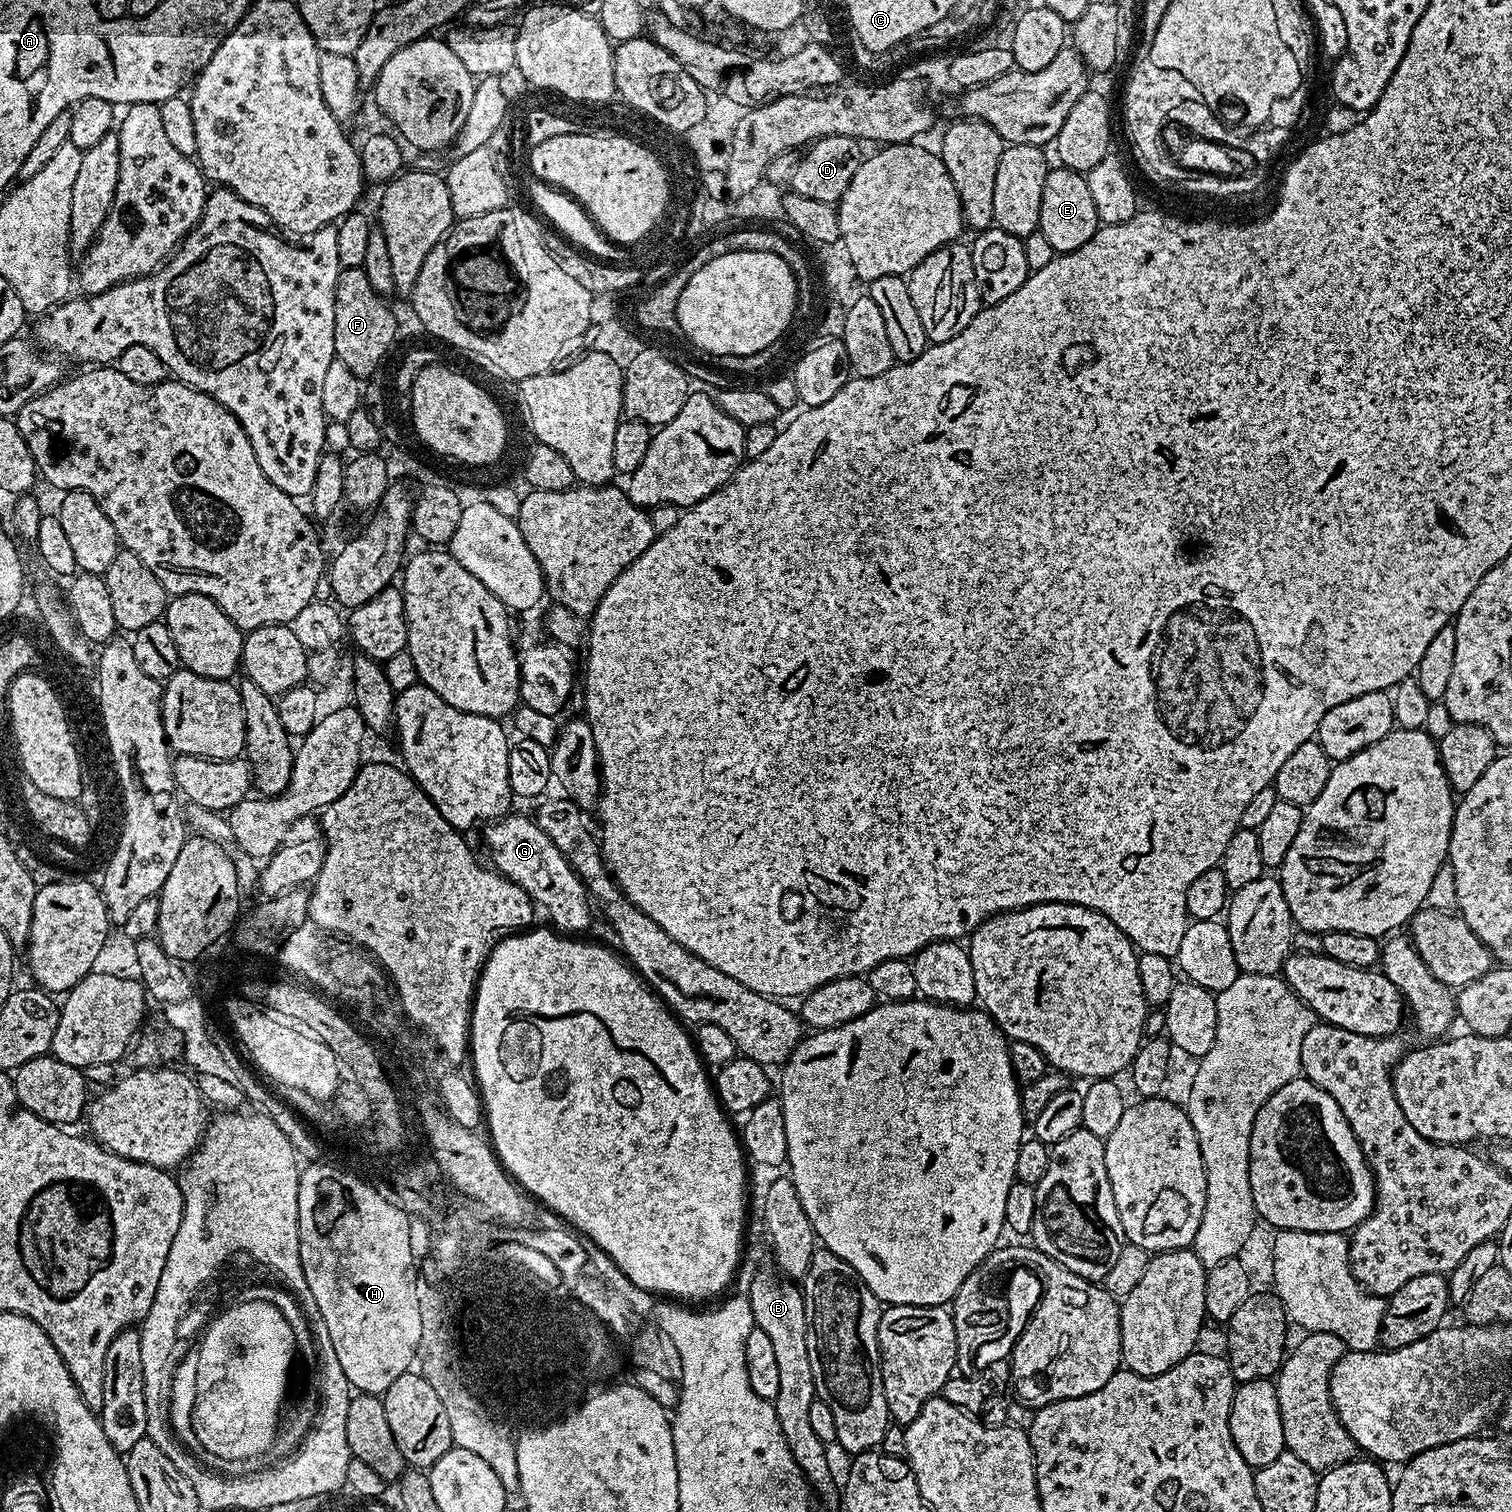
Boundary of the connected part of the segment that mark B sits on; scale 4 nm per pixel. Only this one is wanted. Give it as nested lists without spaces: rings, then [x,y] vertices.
[[[775,1271],[760,1272],[748,1284],[746,1295],[754,1314],[756,1327],[770,1338],[775,1359],[778,1361],[778,1394],[775,1398],[776,1419],[786,1430],[791,1424],[803,1425],[810,1414],[810,1406],[816,1399],[814,1374],[810,1370],[810,1354],[806,1354],[806,1314],[804,1294],[795,1283],[780,1284],[781,1277]]]

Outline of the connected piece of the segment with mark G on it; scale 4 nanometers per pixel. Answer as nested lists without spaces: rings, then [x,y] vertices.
[[[509,814],[491,821],[483,832],[491,867],[510,882],[522,886],[533,905],[540,907],[541,904],[552,919],[553,929],[564,934],[584,934],[592,924],[594,905],[582,878],[572,869],[562,850],[554,846],[552,839],[546,835],[546,830],[542,830],[542,826],[538,826],[531,815]]]

